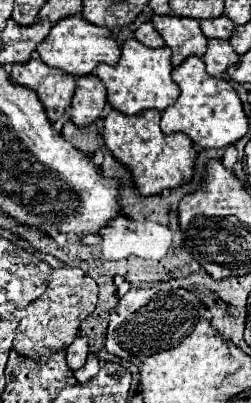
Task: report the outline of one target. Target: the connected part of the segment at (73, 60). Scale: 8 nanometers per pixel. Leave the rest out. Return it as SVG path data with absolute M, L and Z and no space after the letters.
M68 16L62 18L58 24L52 26L50 34L46 36L44 42L38 44L38 54L40 58L52 66L52 68L60 68L72 76L86 76L92 74L94 68L100 62L106 62L110 66L114 66L120 60L120 46L118 42L112 38L112 32L108 28L100 28L92 22L88 22L82 16Z

